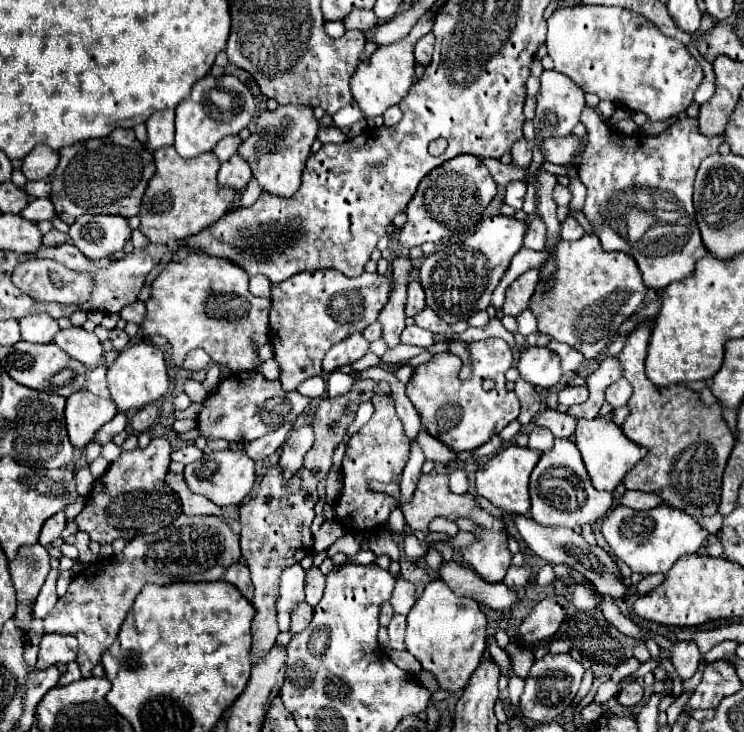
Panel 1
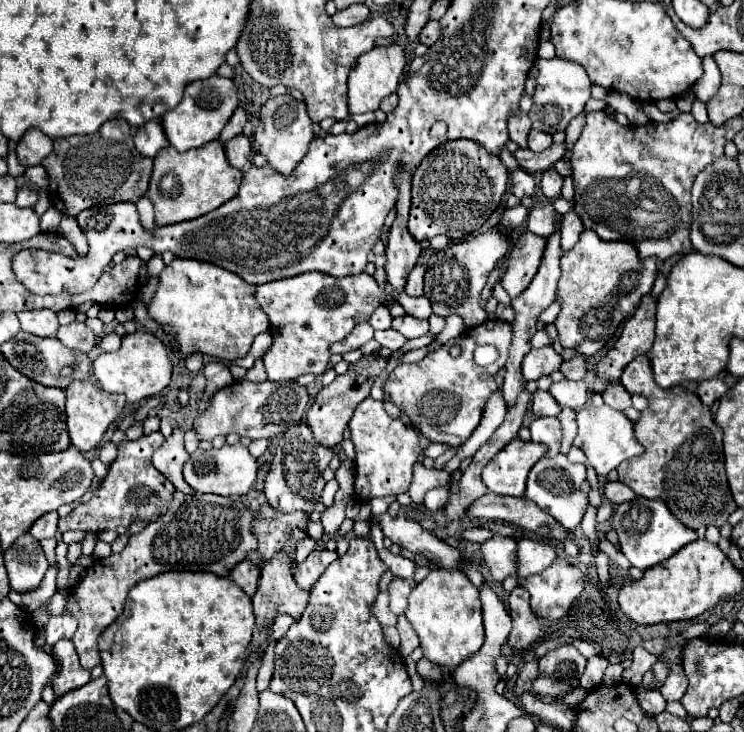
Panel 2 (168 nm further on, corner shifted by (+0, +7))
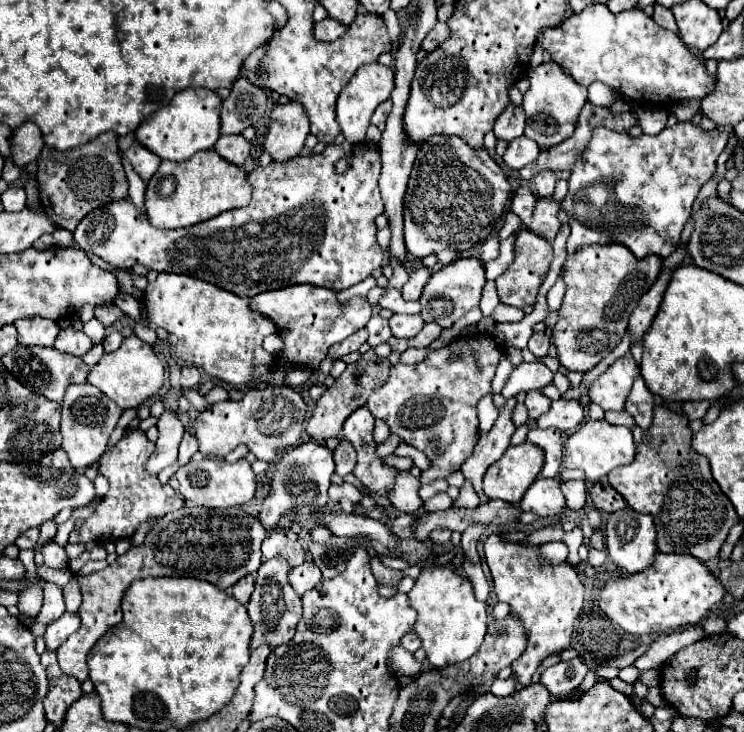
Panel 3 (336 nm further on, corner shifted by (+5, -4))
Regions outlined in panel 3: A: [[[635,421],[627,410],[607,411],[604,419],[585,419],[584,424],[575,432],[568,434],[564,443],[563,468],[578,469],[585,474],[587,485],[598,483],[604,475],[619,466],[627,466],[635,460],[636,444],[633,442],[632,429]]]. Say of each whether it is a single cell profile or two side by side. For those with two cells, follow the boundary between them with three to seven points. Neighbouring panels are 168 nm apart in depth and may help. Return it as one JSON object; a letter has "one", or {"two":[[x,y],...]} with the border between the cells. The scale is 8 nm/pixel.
{"A":{"two":[[604,420],[612,424],[624,425],[630,430]]}}

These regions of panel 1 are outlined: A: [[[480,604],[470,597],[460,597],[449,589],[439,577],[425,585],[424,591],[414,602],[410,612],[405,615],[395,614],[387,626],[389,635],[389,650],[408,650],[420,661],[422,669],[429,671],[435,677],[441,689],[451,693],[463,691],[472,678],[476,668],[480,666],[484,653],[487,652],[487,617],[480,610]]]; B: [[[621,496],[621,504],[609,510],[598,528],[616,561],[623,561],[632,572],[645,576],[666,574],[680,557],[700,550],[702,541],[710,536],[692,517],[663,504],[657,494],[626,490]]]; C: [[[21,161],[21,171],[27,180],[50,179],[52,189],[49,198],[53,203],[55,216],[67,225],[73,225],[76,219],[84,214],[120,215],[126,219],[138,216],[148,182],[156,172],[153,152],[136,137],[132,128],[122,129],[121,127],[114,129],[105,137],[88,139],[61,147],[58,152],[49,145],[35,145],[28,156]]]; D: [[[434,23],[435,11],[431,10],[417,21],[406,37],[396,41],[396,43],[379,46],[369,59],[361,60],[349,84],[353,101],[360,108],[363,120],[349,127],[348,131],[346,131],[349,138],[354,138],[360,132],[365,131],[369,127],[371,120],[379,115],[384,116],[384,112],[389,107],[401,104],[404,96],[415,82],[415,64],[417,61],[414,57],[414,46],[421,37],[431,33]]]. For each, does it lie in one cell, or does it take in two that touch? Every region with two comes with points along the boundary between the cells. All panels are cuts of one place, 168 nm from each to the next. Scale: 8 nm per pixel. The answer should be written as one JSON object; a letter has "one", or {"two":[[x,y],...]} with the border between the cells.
{"A":{"two":[[406,616],[404,635],[404,646],[406,649]]},"B":{"two":[[620,504],[638,510],[662,504]]},"C":{"two":[[57,152],[58,161],[48,175],[49,177]]},"D":"one"}

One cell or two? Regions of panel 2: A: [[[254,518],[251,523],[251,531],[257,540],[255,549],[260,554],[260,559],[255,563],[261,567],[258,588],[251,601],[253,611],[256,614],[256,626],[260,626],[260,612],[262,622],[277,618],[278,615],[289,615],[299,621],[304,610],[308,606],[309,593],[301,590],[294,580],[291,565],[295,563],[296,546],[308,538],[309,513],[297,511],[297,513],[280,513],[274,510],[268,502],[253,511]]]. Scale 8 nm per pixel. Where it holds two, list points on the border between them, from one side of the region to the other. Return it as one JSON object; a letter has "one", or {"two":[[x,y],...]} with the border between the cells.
{"A":{"two":[[293,562],[281,552],[274,555],[261,567]]}}

